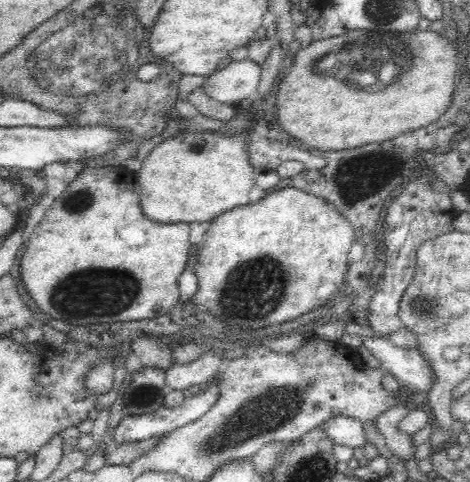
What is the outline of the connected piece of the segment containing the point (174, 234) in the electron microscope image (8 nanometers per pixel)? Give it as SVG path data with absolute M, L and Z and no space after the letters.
M120 166L84 168L58 195L25 243L20 275L38 307L72 325L153 319L169 313L180 298L178 280L188 263L189 224L150 221L142 211L135 173Z

